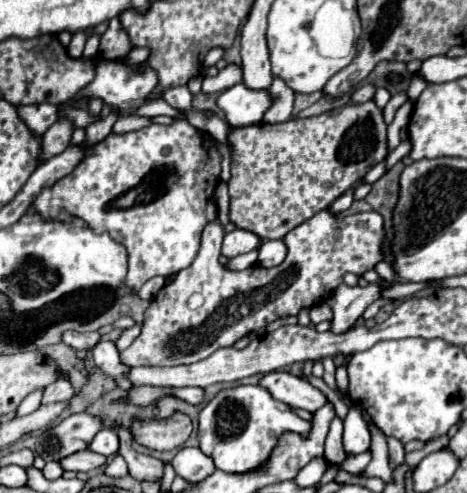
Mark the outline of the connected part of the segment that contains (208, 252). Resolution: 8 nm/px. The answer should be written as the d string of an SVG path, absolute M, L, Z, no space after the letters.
M324 209L324 211L320 211L318 215L314 215L312 219L304 221L302 225L298 225L296 229L292 229L292 231L284 237L284 241L286 241L286 245L288 245L288 255L286 255L286 259L284 259L284 263L282 263L280 267L264 269L264 267L258 265L258 267L244 269L244 271L228 271L228 269L224 269L224 267L218 263L218 259L220 259L220 241L222 241L222 235L224 235L224 229L220 227L220 223L212 223L212 225L206 227L206 231L204 231L204 235L202 235L202 243L200 243L198 257L194 259L194 263L192 263L190 267L186 267L184 271L180 271L168 285L164 285L164 287L160 289L160 293L154 297L154 301L150 303L150 307L146 309L144 323L142 323L142 333L134 339L134 343L132 343L128 349L124 349L124 351L120 353L122 359L124 359L124 363L128 363L130 367L140 367L140 365L144 365L144 367L176 367L176 365L190 365L190 363L196 363L196 361L206 359L208 355L212 355L212 353L214 353L216 349L220 349L220 347L232 347L232 345L234 345L238 339L242 339L244 335L264 329L268 323L272 323L272 321L278 319L278 317L298 315L302 309L310 309L310 307L314 307L314 305L326 301L326 299L330 297L330 293L342 283L342 275L344 275L344 273L350 271L350 273L354 273L354 275L362 275L362 273L374 269L374 265L376 265L378 261L382 261L382 251L380 251L380 249L382 249L384 229L382 229L382 217L380 217L376 211L356 213L356 215L350 215L350 217L334 217L334 215L330 215L330 213Z

